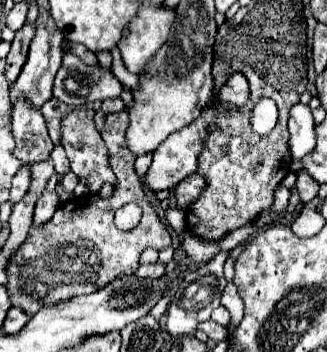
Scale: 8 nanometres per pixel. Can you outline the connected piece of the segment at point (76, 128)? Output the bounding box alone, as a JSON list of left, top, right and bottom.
[61,108,115,192]

